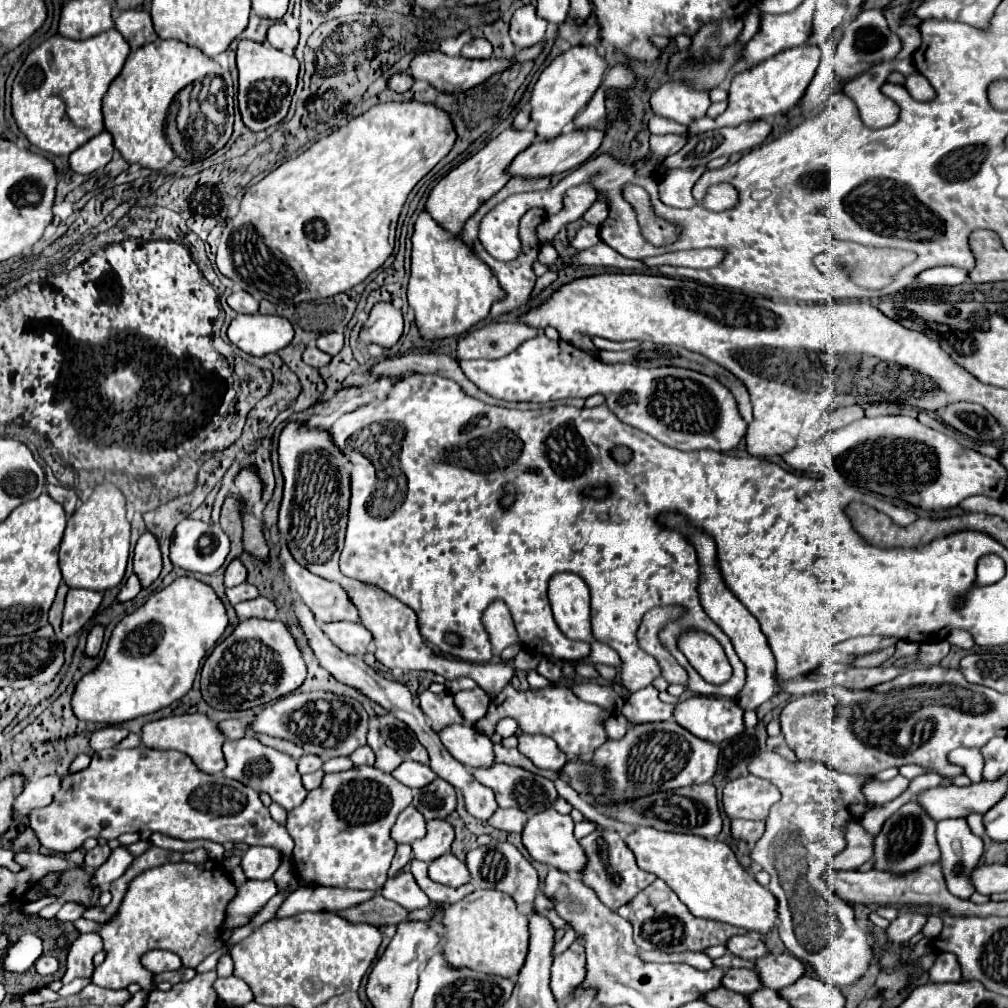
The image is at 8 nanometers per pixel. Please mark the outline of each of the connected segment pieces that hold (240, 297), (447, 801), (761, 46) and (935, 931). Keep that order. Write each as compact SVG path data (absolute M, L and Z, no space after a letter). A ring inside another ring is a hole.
M235 290L229 298L227 304L237 312L237 314L255 314L259 310L259 302L245 290Z
M437 778L435 782L427 784L427 788L421 788L415 798L413 806L423 812L427 820L435 818L447 818L457 808L457 794L451 784Z
M811 2L787 14L759 14L759 30L743 48L743 64L737 70L749 68L759 60L767 60L785 48L803 46L811 36Z
M929 916L927 922L925 922L925 926L923 926L923 930L921 930L921 934L923 934L925 938L935 938L935 936L939 936L941 928L943 928L943 920Z

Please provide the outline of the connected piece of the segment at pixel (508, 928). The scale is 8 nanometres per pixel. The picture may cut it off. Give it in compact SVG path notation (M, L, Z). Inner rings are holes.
M475 890L463 900L445 906L443 956L453 968L469 968L483 974L513 978L519 974L527 956L527 924L527 916L517 912L515 902L507 894L495 890Z

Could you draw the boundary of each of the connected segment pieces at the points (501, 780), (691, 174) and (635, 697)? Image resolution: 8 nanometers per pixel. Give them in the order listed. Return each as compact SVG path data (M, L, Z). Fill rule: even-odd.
M495 764L493 768L489 770L483 770L483 768L469 768L469 772L487 788L491 788L495 792L495 798L499 800L499 806L501 808L519 808L523 810L527 816L535 816L547 808L553 808L553 802L559 798L555 786L551 780L543 778L543 776L537 776L537 774L531 774L523 768L515 768L515 766L507 766L507 764Z
M703 166L668 170L659 182L661 200L675 208L691 208L695 202L691 190L705 170Z
M647 686L629 696L621 714L631 724L651 724L651 722L667 722L673 718L674 704L659 700L659 692L653 686Z

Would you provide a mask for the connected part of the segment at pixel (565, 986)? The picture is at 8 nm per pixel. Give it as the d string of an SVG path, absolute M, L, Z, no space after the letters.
M575 940L563 954L555 956L551 966L551 990L557 1002L563 1002L583 982L585 976L585 948Z

